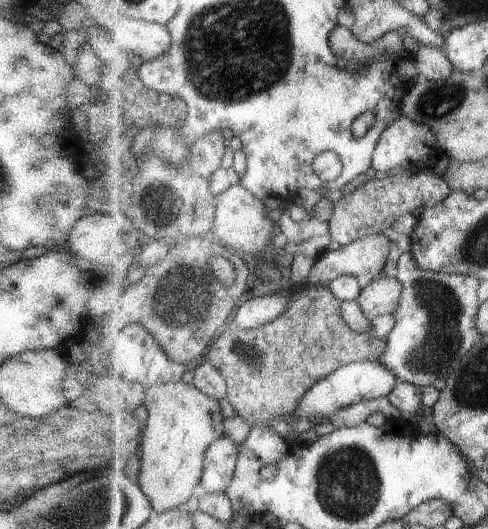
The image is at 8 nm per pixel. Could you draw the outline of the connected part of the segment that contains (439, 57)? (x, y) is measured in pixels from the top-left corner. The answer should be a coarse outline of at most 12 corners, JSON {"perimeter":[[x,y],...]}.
{"perimeter":[[421,45],[421,81],[447,81],[457,69],[445,49]]}

